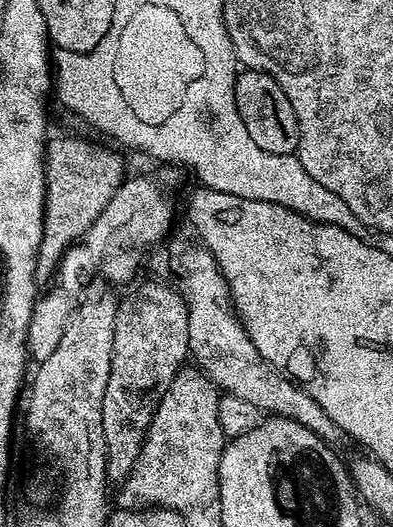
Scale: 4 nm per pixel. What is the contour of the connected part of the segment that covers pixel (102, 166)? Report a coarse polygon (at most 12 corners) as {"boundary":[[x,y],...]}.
{"boundary":[[46,145],[36,272],[108,205],[127,174],[115,148]]}

